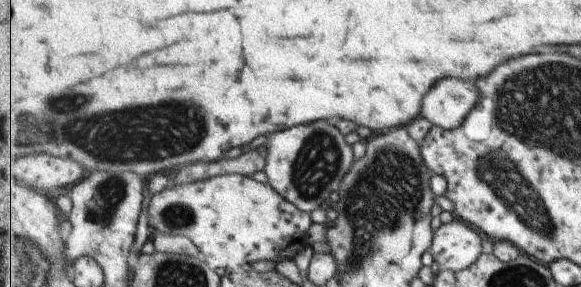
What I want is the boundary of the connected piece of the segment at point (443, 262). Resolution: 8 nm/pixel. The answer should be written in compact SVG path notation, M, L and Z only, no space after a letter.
M459 218L440 226L433 239L430 253L442 269L470 269L484 254L484 235Z

